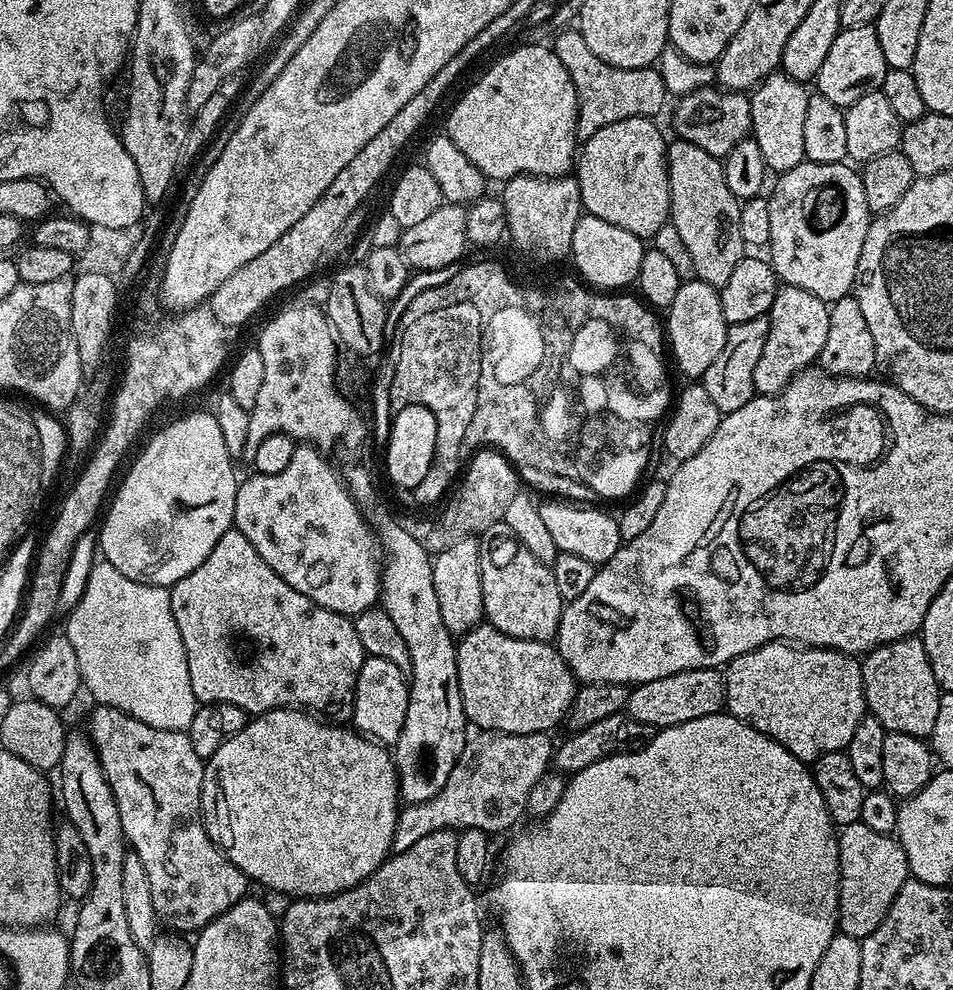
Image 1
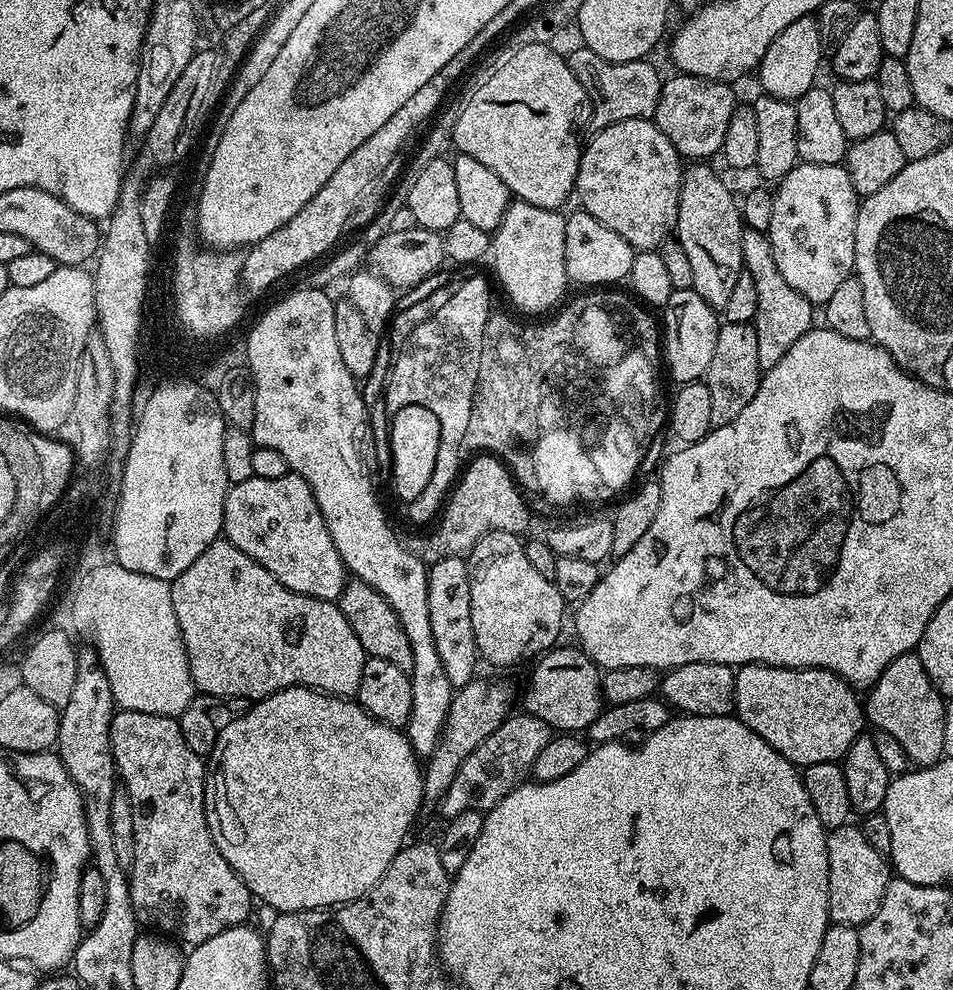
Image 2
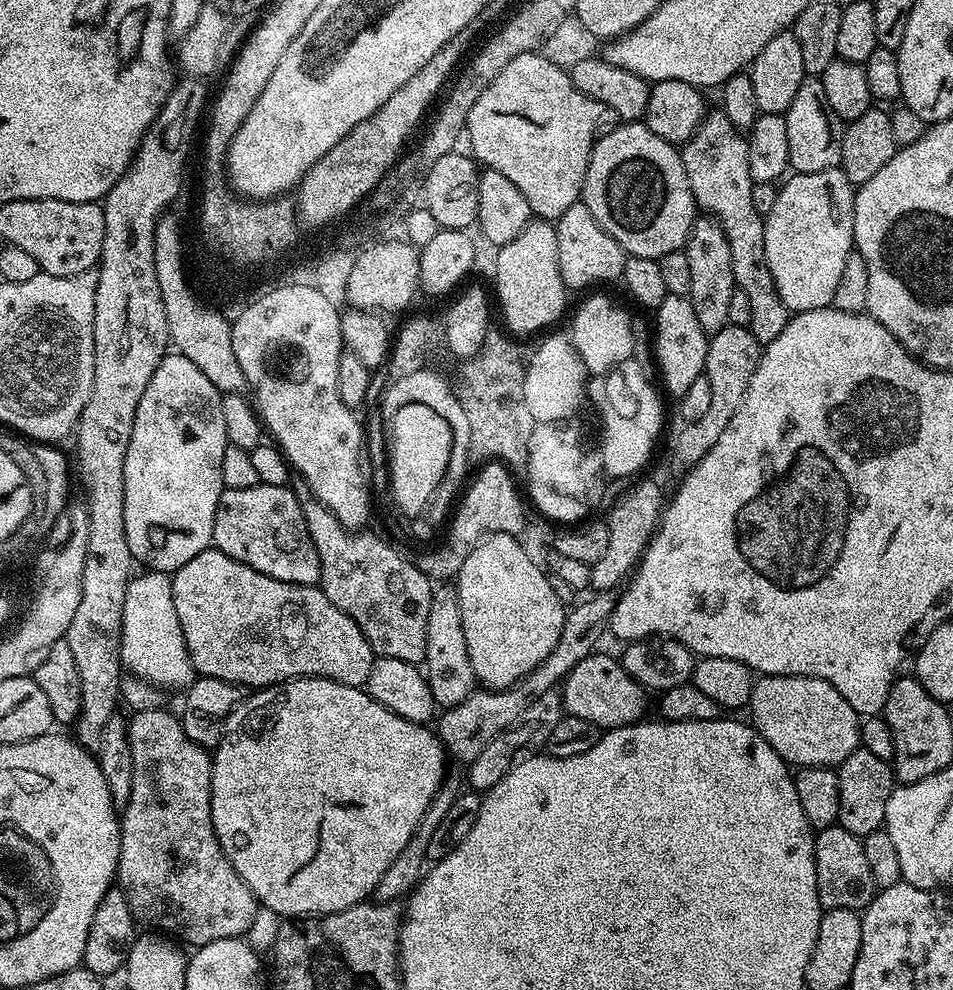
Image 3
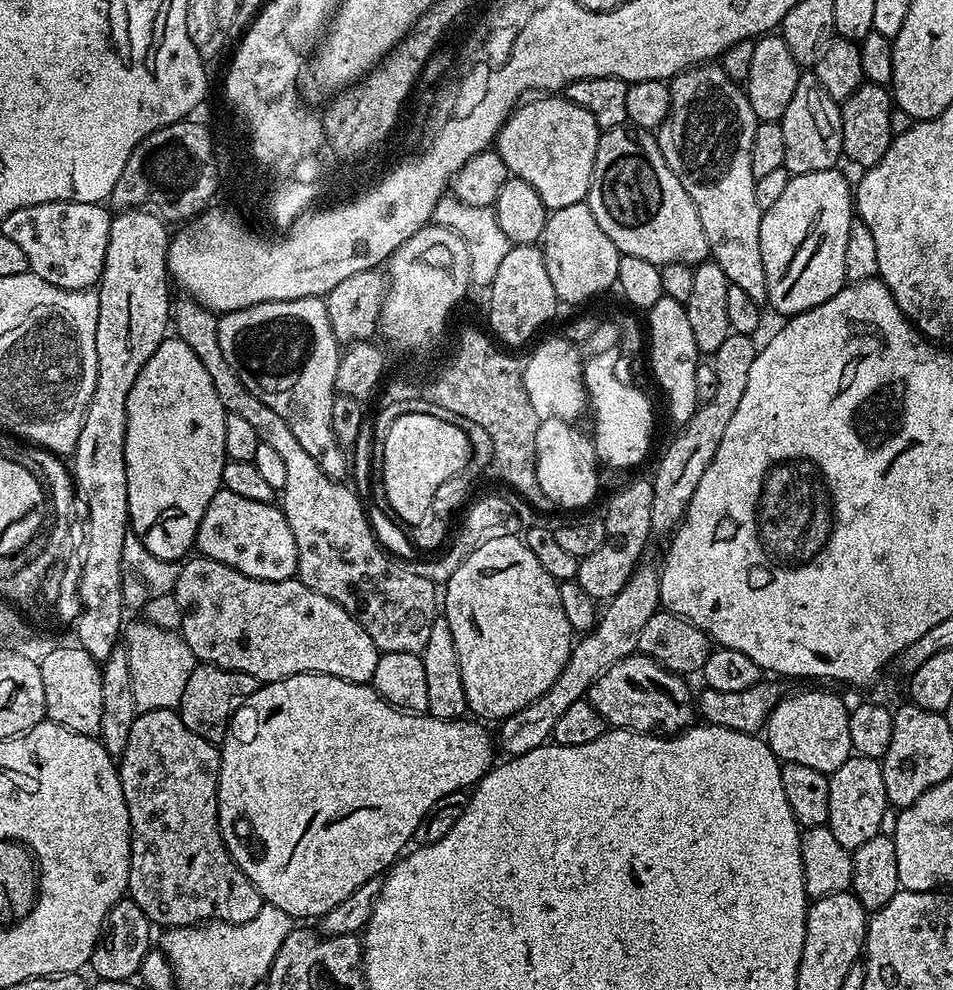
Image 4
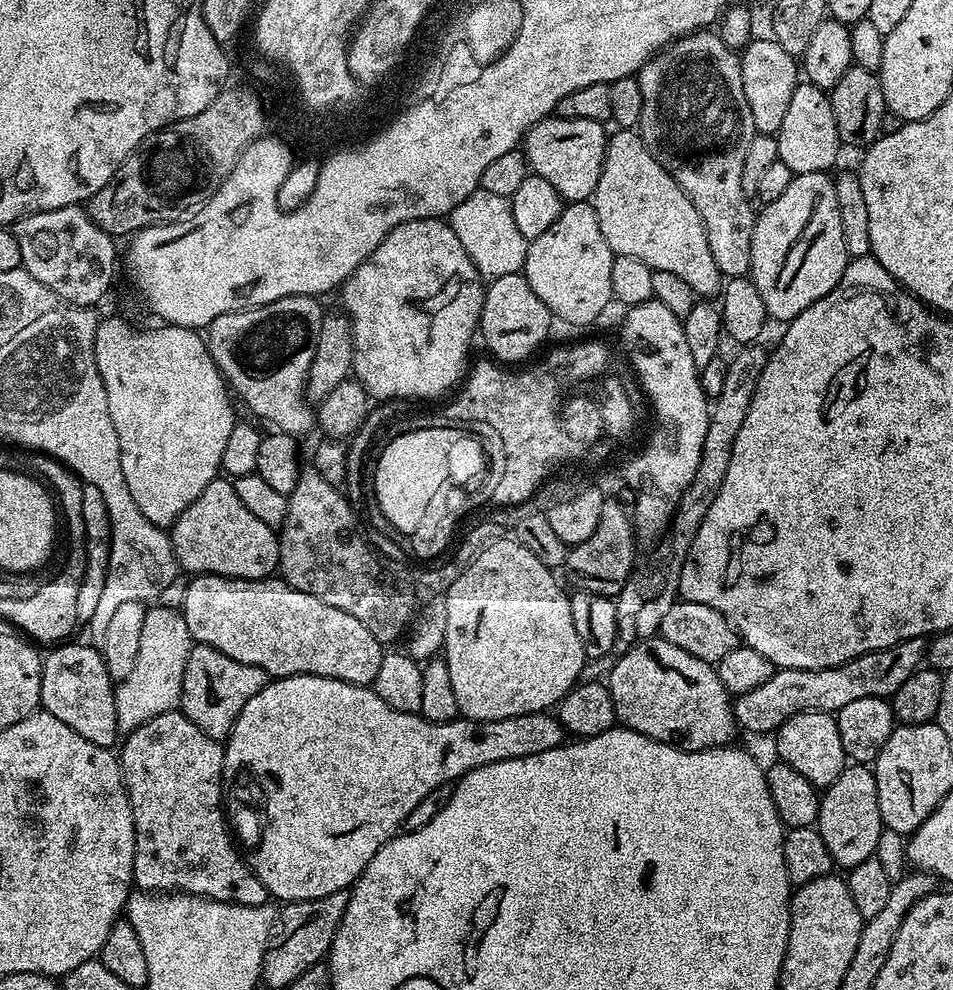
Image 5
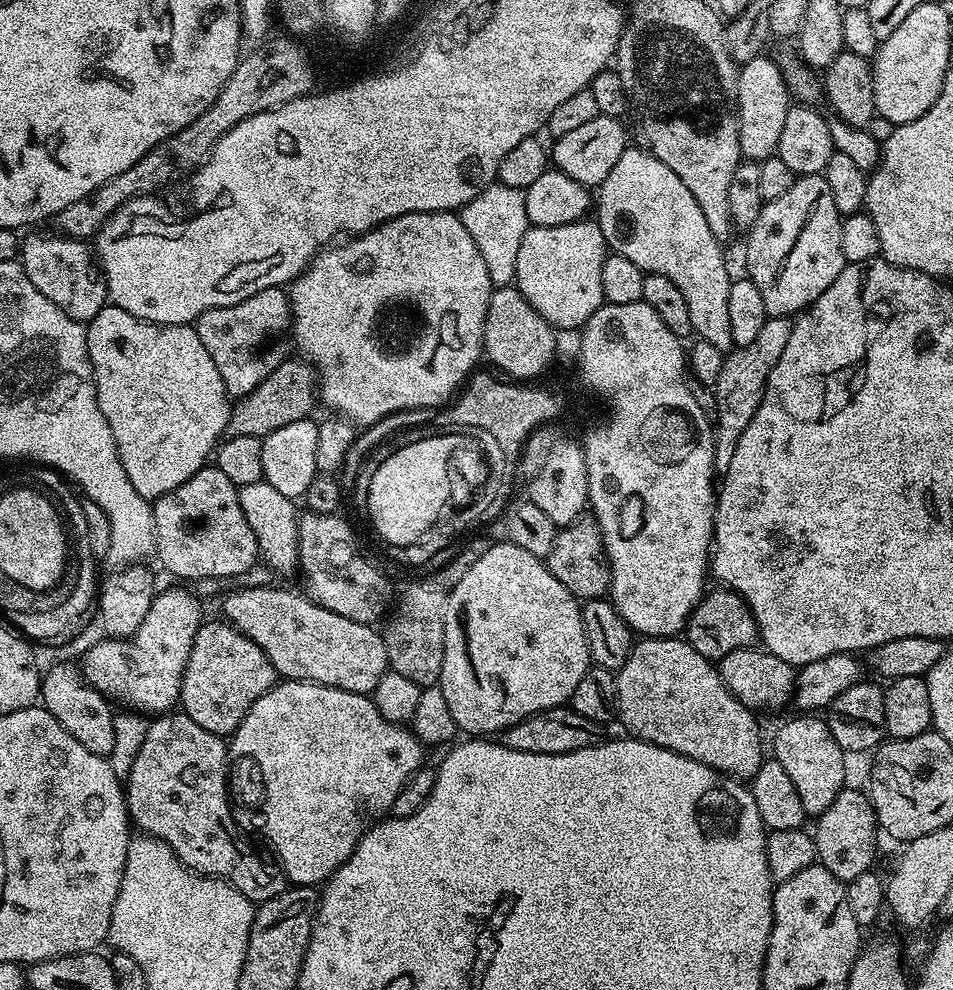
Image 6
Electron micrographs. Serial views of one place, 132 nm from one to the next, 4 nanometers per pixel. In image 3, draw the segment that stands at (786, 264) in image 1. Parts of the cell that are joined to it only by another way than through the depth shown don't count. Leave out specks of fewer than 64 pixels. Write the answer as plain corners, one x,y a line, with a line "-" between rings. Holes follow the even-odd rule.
839,167
827,168
821,172
797,172
789,175
779,185
774,206
770,209
770,214
764,217
764,245
766,262
774,278
774,286
778,286
778,294
782,302
786,302
789,313
818,310
831,305
834,290
842,278
842,270
846,267
846,258
854,250
853,210
854,186

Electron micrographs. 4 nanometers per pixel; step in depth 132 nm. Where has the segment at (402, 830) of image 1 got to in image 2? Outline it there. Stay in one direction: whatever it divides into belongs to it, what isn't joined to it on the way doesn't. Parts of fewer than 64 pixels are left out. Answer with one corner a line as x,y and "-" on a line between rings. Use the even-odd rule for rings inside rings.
513,714
494,730
462,762
450,790
444,792
443,800
439,801
438,808
444,818
451,818
463,812
482,812
487,814
491,808
498,806
506,794
510,794
521,783
520,776
531,769
534,758
550,742
554,729
549,724
542,722
542,718
534,718
527,714

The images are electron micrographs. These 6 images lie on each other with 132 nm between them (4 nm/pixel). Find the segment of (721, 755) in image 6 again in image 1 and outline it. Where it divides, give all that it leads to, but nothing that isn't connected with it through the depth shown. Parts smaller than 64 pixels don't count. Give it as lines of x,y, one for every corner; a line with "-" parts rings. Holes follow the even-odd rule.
481,622
459,637
456,661
462,710
469,725
477,729
506,734
551,733
555,724
565,723
572,709
578,681
551,643
514,638
493,624

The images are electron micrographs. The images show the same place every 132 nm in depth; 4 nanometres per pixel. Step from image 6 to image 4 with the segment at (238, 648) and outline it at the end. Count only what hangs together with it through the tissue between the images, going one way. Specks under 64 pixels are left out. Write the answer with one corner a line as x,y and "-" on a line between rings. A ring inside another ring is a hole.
197,663
187,679
178,707
182,722
186,722
186,726
190,726
194,734
219,746
223,744
224,735
228,733
228,723
232,720
232,715
242,707
246,698
250,698
250,694
256,692
257,687
257,680
250,678
250,674
226,670
217,664

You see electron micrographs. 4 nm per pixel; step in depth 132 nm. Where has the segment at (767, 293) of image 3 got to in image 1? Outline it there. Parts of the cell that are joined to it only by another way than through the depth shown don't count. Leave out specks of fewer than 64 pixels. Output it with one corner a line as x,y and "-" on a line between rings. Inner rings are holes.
784,284
776,291
767,314
766,346
762,346
762,358
758,358
758,366
754,366
754,386
759,395
778,394
799,372
819,361
822,346
826,346
826,333
830,330
828,310
826,301
810,294
810,290

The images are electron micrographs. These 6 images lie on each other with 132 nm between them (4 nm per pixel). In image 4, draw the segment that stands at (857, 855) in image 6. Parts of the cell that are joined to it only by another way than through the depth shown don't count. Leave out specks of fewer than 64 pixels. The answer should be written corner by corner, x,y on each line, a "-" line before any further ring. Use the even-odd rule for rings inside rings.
849,756
838,770
828,776
830,782
830,814
827,827
838,838
842,847
854,850
862,846
862,842
870,842
870,838
881,835
884,815
890,812
886,798
886,782
884,770
879,759
870,756

